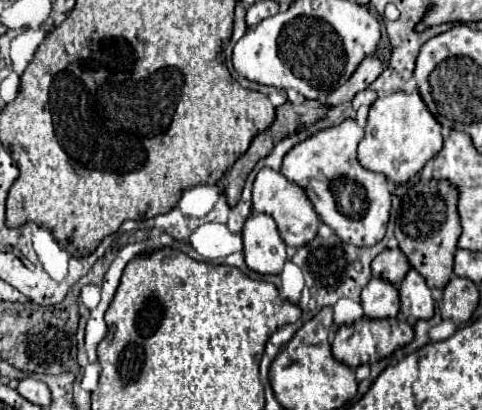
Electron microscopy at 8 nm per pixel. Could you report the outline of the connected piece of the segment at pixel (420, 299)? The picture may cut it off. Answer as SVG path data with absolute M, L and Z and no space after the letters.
M411 269L399 285L401 313L411 319L431 319L435 313L435 301L425 279Z

